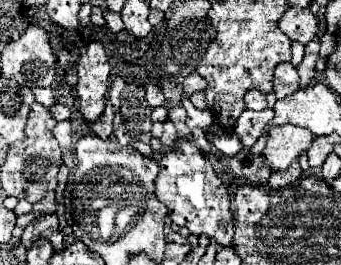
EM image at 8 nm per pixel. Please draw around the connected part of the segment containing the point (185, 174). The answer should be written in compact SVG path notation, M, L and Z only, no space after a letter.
M183 139L161 157L159 167L161 171L155 181L155 195L167 205L171 221L179 227L187 227L193 235L207 235L219 245L229 247L233 239L233 211L229 205L229 193L213 171L209 159L195 147L195 143Z

